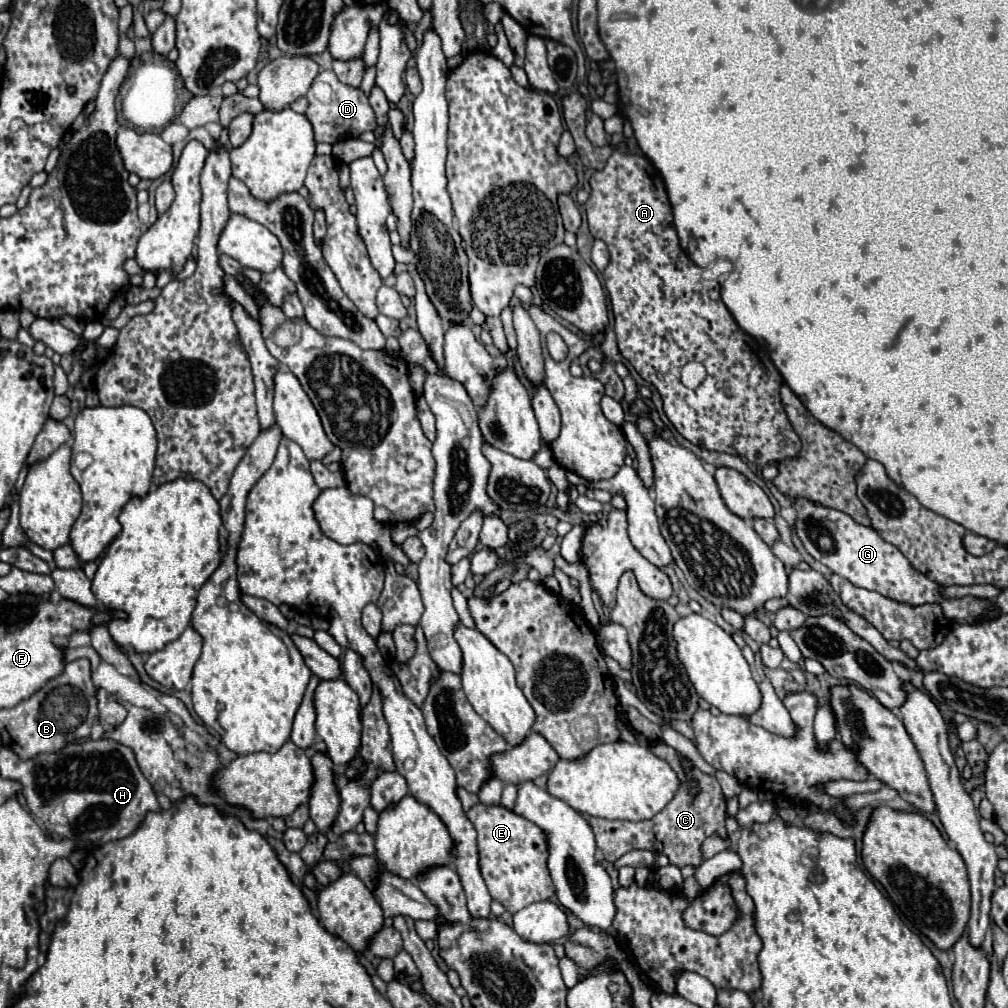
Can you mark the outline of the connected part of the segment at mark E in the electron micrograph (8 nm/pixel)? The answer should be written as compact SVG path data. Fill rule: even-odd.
M486 804L472 806L468 810L468 818L478 832L480 872L494 900L498 900L510 914L514 914L528 904L548 900L554 894L554 886L546 868L546 836L536 824L504 806Z

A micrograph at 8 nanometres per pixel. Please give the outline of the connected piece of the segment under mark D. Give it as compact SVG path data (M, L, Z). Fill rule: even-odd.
M332 70L320 72L308 94L308 110L306 116L312 122L314 128L314 138L316 142L328 142L336 144L340 136L360 136L366 130L376 130L376 116L372 112L372 106L368 104L368 96L360 88L348 88L348 84L342 84Z

